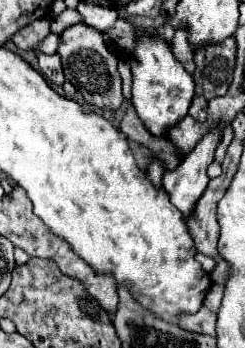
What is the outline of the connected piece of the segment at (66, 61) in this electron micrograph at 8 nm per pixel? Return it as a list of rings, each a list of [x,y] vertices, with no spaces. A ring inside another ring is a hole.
[[[83,23],[71,25],[59,35],[57,53],[61,57],[61,65],[67,81],[75,85],[75,89],[81,93],[85,103],[109,111],[121,107],[123,95],[121,95],[121,77],[117,71],[117,57],[107,47],[107,41],[101,37],[101,31],[87,27]]]

